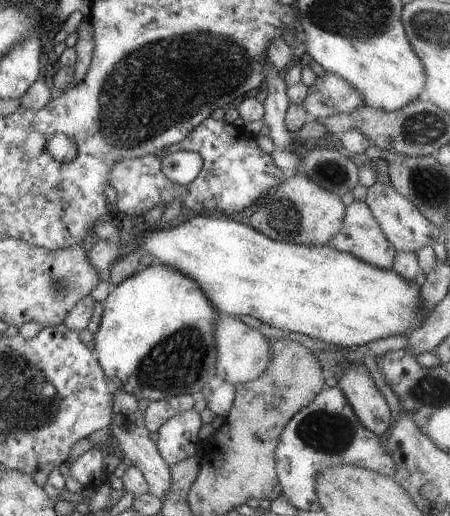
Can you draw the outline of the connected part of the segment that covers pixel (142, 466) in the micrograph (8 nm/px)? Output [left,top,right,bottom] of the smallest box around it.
[111,387,170,499]

